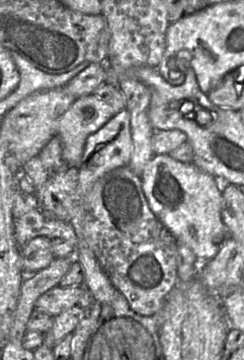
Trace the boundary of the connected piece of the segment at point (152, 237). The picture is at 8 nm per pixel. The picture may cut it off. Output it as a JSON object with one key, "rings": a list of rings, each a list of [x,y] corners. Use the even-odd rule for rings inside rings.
{"rings":[[[118,167],[105,173],[95,182],[85,201],[84,210],[83,233],[85,240],[113,286],[125,297],[130,309],[144,316],[155,314],[163,306],[164,301],[177,283],[176,239],[151,211],[143,193],[141,177],[135,174],[129,167]]]}

